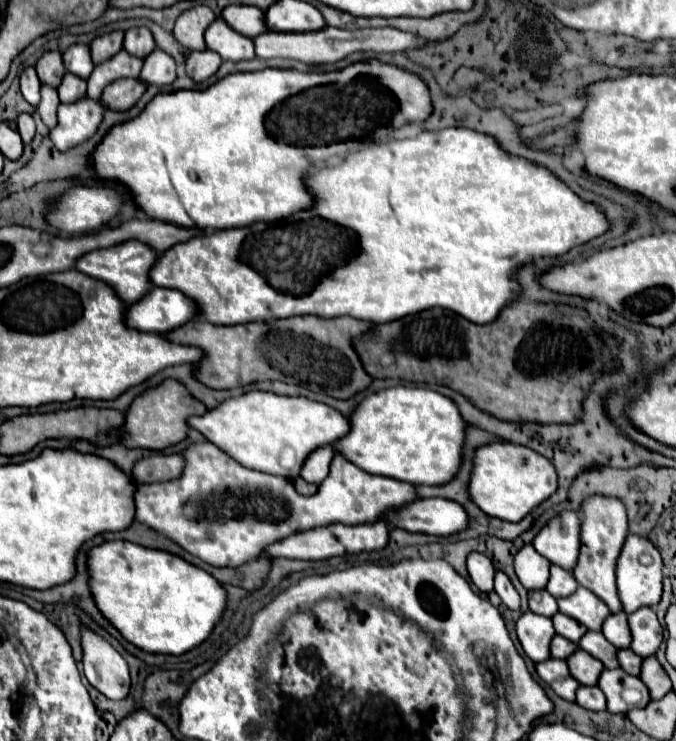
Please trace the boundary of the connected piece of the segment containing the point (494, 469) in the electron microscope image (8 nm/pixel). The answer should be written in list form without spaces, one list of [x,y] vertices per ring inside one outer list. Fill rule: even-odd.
[[[494,441],[474,451],[468,493],[480,511],[484,511],[488,517],[516,523],[542,501],[546,501],[554,491],[556,471],[552,469],[552,463],[532,449],[510,441]]]

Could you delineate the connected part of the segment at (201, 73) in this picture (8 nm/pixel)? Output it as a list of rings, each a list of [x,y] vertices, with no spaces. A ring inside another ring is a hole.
[[[192,51],[186,59],[186,73],[188,77],[192,77],[194,81],[204,81],[208,77],[212,77],[222,65],[222,59],[218,53],[214,51]]]

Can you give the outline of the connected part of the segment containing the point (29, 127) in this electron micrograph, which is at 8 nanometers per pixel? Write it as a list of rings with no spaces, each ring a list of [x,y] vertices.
[[[22,113],[22,115],[16,119],[16,123],[18,123],[18,131],[20,131],[20,135],[22,135],[22,141],[24,141],[24,143],[30,143],[32,137],[34,137],[34,131],[36,131],[32,115],[30,115],[30,113]]]

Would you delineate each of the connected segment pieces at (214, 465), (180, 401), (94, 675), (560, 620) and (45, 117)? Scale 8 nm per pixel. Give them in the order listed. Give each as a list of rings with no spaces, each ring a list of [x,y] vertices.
[[[208,441],[192,443],[182,451],[182,457],[184,469],[180,477],[136,487],[136,521],[214,567],[238,567],[258,557],[266,545],[298,531],[330,523],[358,525],[378,521],[388,509],[416,499],[412,485],[388,477],[372,477],[340,455],[334,457],[330,475],[322,481],[318,493],[310,497],[300,495],[292,479],[248,469]]]
[[[164,379],[160,385],[142,391],[130,403],[124,415],[124,429],[120,431],[120,443],[128,449],[138,447],[138,449],[152,449],[152,451],[160,451],[168,445],[176,445],[178,441],[186,439],[188,433],[186,419],[192,415],[200,415],[204,411],[206,407],[200,401],[196,401],[180,381]]]
[[[82,629],[84,675],[88,683],[108,699],[124,699],[130,691],[130,675],[124,657],[100,635]]]
[[[556,613],[556,615],[552,617],[552,621],[554,621],[556,633],[562,635],[562,637],[566,637],[566,639],[570,639],[572,643],[578,643],[580,637],[588,631],[584,625],[580,625],[576,619],[572,619],[572,617],[564,615],[564,613]]]
[[[42,85],[40,91],[42,91],[42,101],[38,103],[36,111],[40,113],[42,123],[44,123],[48,129],[54,129],[54,127],[56,127],[56,109],[58,109],[58,105],[60,105],[58,93],[56,93],[56,89],[50,87],[50,85]]]

